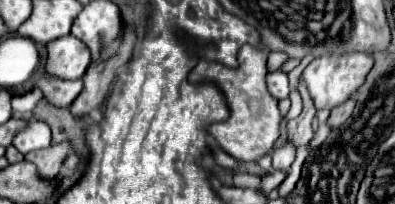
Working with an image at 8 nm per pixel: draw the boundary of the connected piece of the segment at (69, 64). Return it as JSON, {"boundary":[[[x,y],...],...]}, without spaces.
{"boundary":[[[70,34],[46,44],[46,50],[48,50],[46,72],[58,78],[66,78],[66,80],[82,78],[92,62],[90,50]]]}

